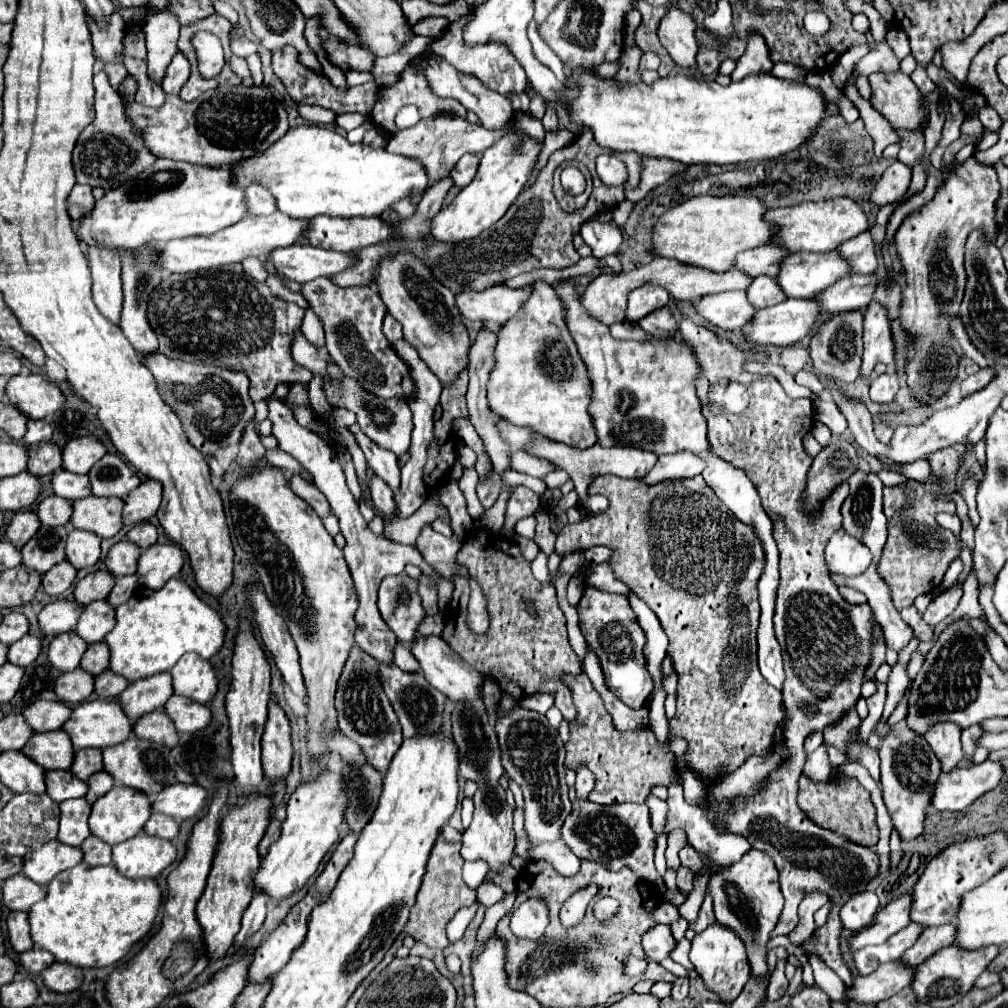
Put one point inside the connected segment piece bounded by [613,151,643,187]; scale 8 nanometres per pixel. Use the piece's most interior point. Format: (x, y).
(633, 160)

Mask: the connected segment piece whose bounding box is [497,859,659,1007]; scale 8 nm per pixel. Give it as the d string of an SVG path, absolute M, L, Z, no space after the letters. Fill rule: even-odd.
M581 859L581 869L577 871L577 875L573 877L565 877L565 875L559 875L551 863L547 861L529 861L521 871L519 871L519 877L517 877L517 899L515 899L515 905L521 905L525 899L529 897L545 897L549 901L549 927L545 931L545 935L537 941L531 941L531 939L521 939L517 935L511 933L509 929L509 917L511 913L507 913L499 923L497 923L497 933L501 937L505 937L507 941L507 975L511 979L511 987L515 987L517 991L525 991L529 993L531 997L535 997L541 1005L545 1007L593 1007L593 1005L603 1005L611 995L615 993L629 993L635 985L635 977L629 977L625 975L625 963L629 957L639 957L639 959L645 959L645 953L643 953L643 947L641 947L641 937L645 931L653 929L657 923L653 919L653 909L659 905L659 899L655 901L649 901L647 897L643 897L639 893L639 887L637 885L631 885L627 887L627 881L625 879L617 879L617 873L611 871L611 869L605 869L601 867L599 863L595 861L589 861L589 859ZM587 883L597 883L601 889L599 889L599 895L597 899L601 897L613 897L619 901L619 911L615 917L611 917L609 921L597 921L595 915L593 915L593 903L589 905L587 909L587 915L583 917L583 921L575 927L563 927L561 921L559 921L559 905L563 901L559 899L567 899L571 893L579 891L581 887L585 887Z

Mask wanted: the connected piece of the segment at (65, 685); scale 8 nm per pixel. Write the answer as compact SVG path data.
M83 669L61 673L55 681L55 695L65 705L83 703L93 693L93 675L87 675Z

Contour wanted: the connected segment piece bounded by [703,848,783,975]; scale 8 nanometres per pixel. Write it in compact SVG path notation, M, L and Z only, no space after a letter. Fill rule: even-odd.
M751 848L743 855L741 861L727 865L727 867L713 867L707 859L703 861L705 871L709 873L707 891L713 897L713 911L719 923L731 927L745 943L747 957L751 971L755 975L765 975L767 965L767 941L769 933L773 931L781 909L783 909L783 895L779 889L779 871L772 858L765 852Z

